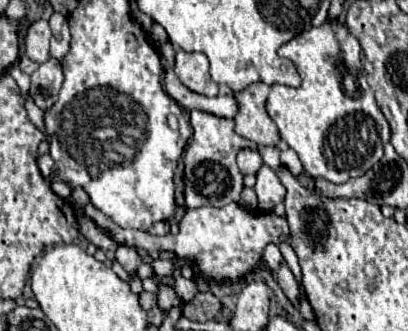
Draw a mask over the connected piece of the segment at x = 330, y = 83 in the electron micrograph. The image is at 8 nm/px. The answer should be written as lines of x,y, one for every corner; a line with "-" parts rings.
327,20
323,26
301,32
299,36
283,44
279,48
279,56
293,60
301,76
299,88
271,86
271,94
267,98
265,108
269,118
277,124
281,140
287,142
287,146
297,152
303,170
313,178
325,178
333,184
345,184
349,178
363,176
373,164
381,160
383,144
389,142
391,134
389,134
389,124
375,102
373,90
369,88
365,74
361,74
363,72
359,60
361,46
357,38
347,30
345,24
339,24
337,20

